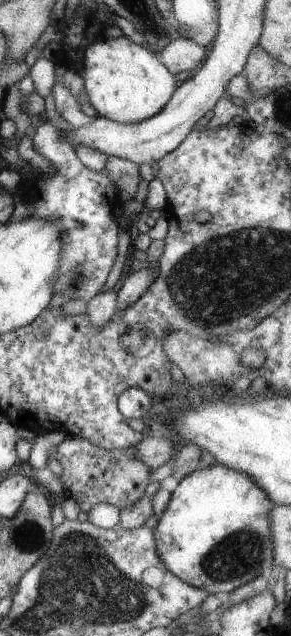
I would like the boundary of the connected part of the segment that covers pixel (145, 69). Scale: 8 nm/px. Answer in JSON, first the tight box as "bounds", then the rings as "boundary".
{"bounds":[81,35,178,124],"boundary":[[[122,35],[94,39],[86,46],[83,58],[81,77],[88,103],[98,117],[120,124],[136,124],[158,114],[178,85],[159,61],[157,53]]]}

